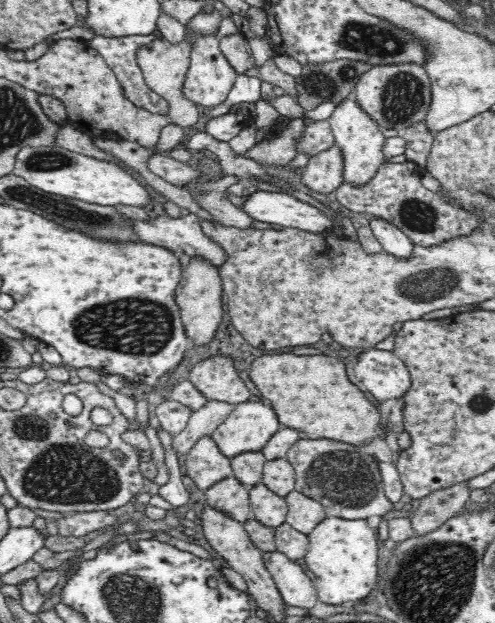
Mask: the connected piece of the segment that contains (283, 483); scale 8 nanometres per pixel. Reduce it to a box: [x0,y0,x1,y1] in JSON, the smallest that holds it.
[262,458,295,497]

